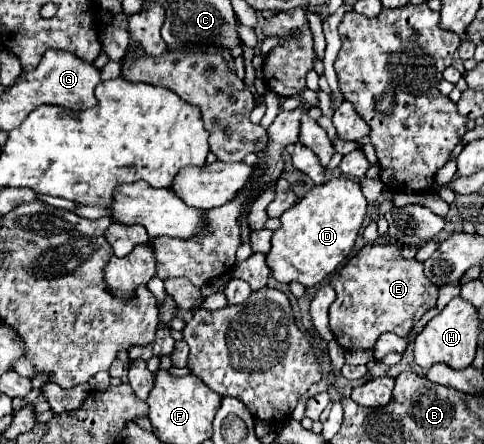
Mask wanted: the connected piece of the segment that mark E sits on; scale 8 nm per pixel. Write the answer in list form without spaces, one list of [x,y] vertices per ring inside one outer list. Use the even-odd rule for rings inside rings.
[[[366,245],[332,277],[336,301],[330,305],[330,329],[346,351],[372,349],[378,335],[392,331],[406,337],[420,317],[436,305],[438,287],[424,275],[424,265],[402,259],[396,245]]]

